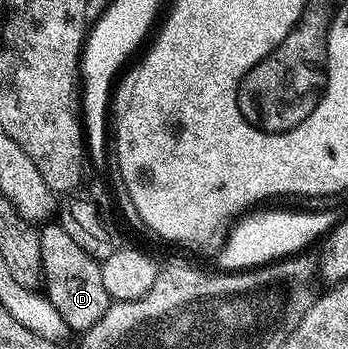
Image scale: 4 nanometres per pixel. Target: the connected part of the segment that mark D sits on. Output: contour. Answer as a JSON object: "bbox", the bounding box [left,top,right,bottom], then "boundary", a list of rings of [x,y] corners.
{"bbox":[40,225,111,333],"boundary":[[[59,225],[40,228],[40,252],[42,253],[43,293],[55,305],[59,317],[69,326],[70,332],[84,333],[107,313],[111,302],[107,288],[103,286],[103,273],[98,260],[92,259],[75,242],[67,229]]]}

